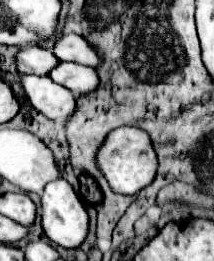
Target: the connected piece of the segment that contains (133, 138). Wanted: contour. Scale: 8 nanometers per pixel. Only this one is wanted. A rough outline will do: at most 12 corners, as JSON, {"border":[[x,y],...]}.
{"border":[[138,127],[114,129],[98,167],[116,193],[154,181],[158,157]]}

